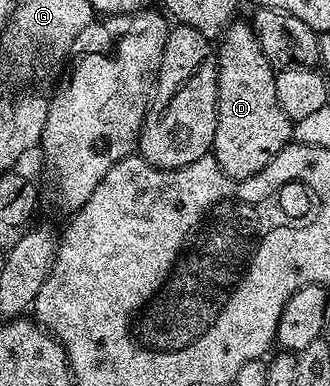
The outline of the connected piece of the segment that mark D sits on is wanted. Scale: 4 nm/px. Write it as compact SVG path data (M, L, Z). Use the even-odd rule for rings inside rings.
M252 22L230 23L220 36L216 53L217 124L211 154L227 177L246 179L263 170L291 142L294 120L279 109L275 97L275 68L263 57Z

